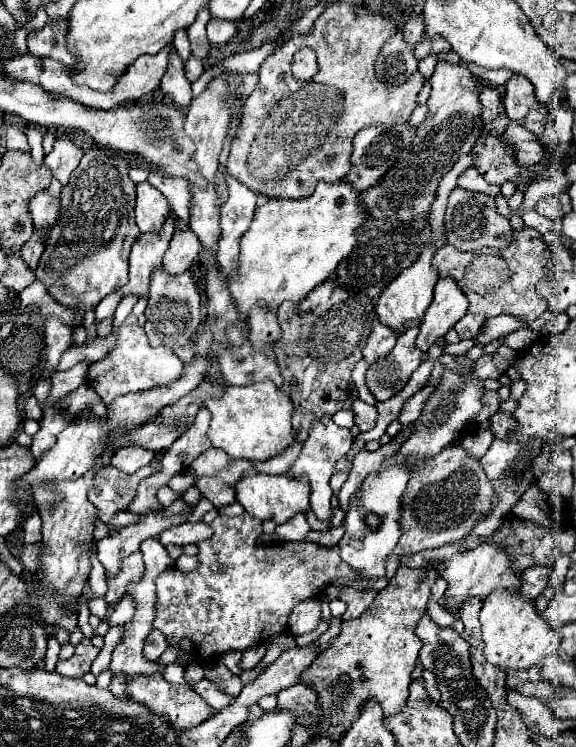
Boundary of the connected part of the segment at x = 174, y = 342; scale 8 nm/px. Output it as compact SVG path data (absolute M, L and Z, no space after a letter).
M163 265L153 269L153 281L151 281L149 305L145 309L145 317L147 317L145 333L149 335L149 343L153 347L167 345L171 349L177 349L189 345L201 323L201 291L193 269L187 269L187 273L181 275L167 273Z

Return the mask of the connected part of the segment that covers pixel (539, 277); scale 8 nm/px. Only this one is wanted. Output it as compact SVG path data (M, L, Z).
M531 227L513 231L513 241L505 249L481 249L475 253L465 253L451 245L443 245L433 257L433 267L439 271L439 277L451 277L457 281L459 289L469 301L465 317L461 317L453 327L461 339L473 339L483 321L495 315L519 317L525 327L529 327L547 309L545 299L537 293L537 285L553 279L555 265L557 261L553 253L543 243L539 231Z

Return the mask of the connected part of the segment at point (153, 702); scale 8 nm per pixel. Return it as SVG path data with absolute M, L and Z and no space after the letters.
M159 664L157 673L153 673L153 677L145 677L145 675L133 675L133 677L127 677L127 689L125 693L137 701L137 703L143 703L147 705L151 711L155 711L157 715L165 717L175 729L179 731L189 731L193 729L195 725L203 723L205 719L209 719L213 715L213 709L189 687L185 685L171 685L169 681L163 679L164 665Z

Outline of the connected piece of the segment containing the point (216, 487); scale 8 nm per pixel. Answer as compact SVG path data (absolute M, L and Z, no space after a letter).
M199 477L197 487L215 507L227 507L235 503L235 491L225 487L221 481L215 481L211 477Z

